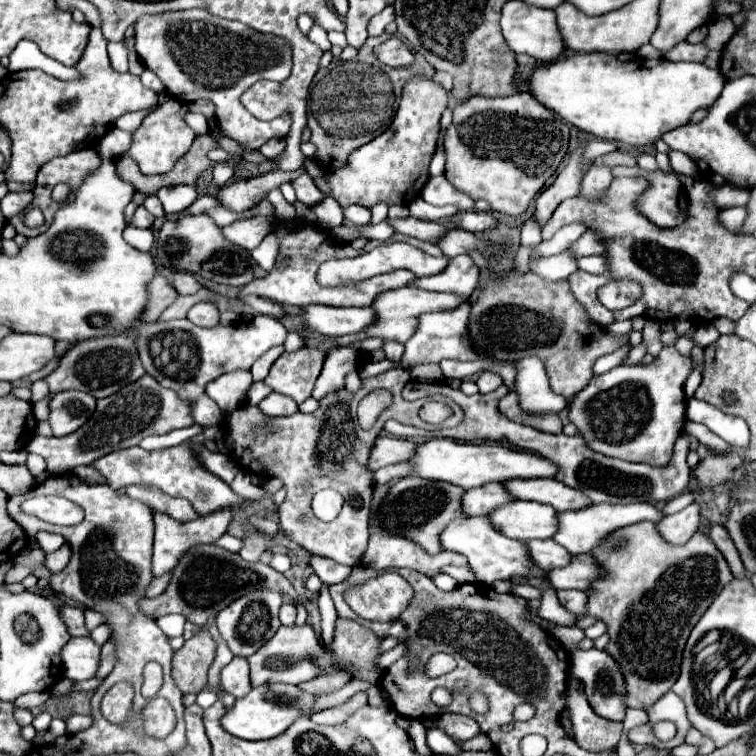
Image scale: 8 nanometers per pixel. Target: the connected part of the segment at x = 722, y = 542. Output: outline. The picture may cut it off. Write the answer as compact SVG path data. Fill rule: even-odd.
M711 525L709 527L709 537L715 543L715 547L723 553L723 557L727 559L727 563L731 567L731 573L733 575L745 575L743 563L739 559L739 553L735 551L735 545L731 543L731 539L727 535L727 529L723 525Z

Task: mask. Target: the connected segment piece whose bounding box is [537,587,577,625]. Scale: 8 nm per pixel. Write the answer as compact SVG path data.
M539 587L539 589L541 589L541 605L537 609L537 615L557 625L573 625L577 617L569 613L567 609L563 609L563 605L557 599L555 589L553 587Z

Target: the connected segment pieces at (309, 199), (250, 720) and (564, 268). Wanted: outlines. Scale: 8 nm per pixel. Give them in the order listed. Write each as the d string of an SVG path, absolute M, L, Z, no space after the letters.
M301 173L297 179L293 179L293 189L295 189L295 193L297 193L297 199L301 201L301 203L305 203L305 205L315 205L315 203L319 203L325 195L315 187L315 183L313 183L313 179L307 175L307 173Z
M283 683L263 685L257 689L251 689L251 693L247 693L243 699L237 699L235 705L223 715L221 727L227 733L231 733L235 737L243 737L247 741L271 739L275 735L281 735L295 719L299 719L303 715L303 711L313 705L313 699L315 699L315 695L303 693L295 685L283 685Z
M563 251L557 257L539 257L539 259L531 257L529 271L545 281L557 281L557 279L567 279L567 275L575 273L577 265L575 265L575 257Z

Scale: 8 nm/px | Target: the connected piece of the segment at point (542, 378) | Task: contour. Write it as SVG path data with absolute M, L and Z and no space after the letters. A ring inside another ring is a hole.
M525 357L523 361L517 361L517 365L519 365L519 377L515 383L515 393L519 395L523 411L559 413L567 407L567 399L551 391L545 375L545 363L539 357Z

